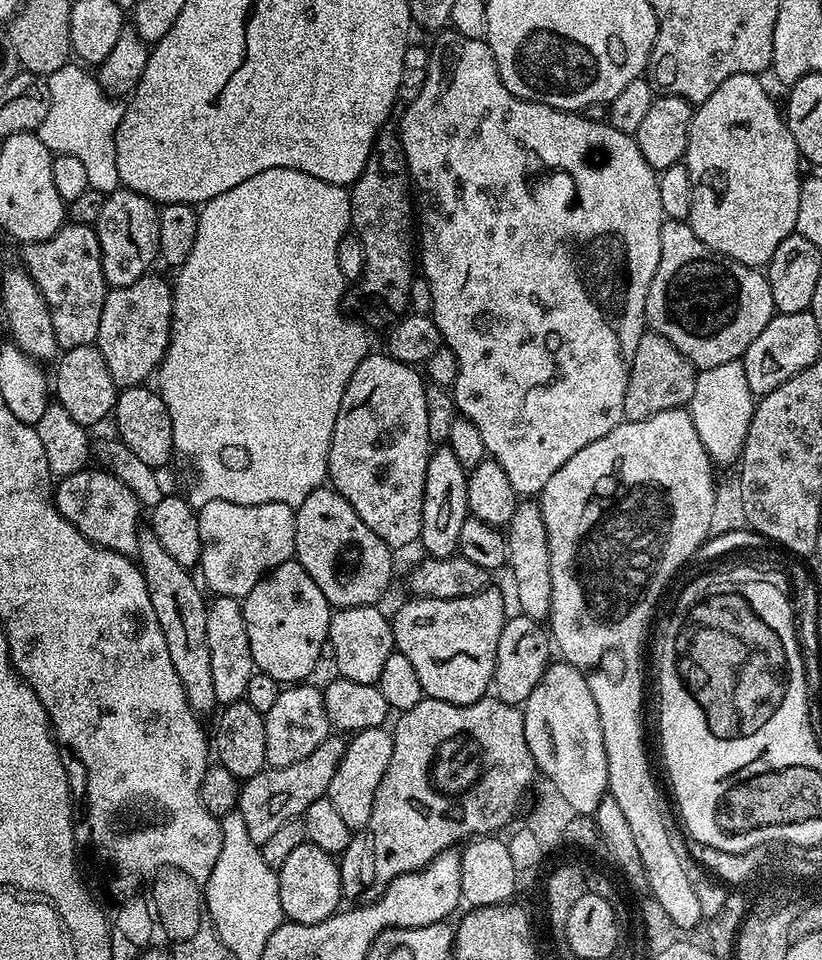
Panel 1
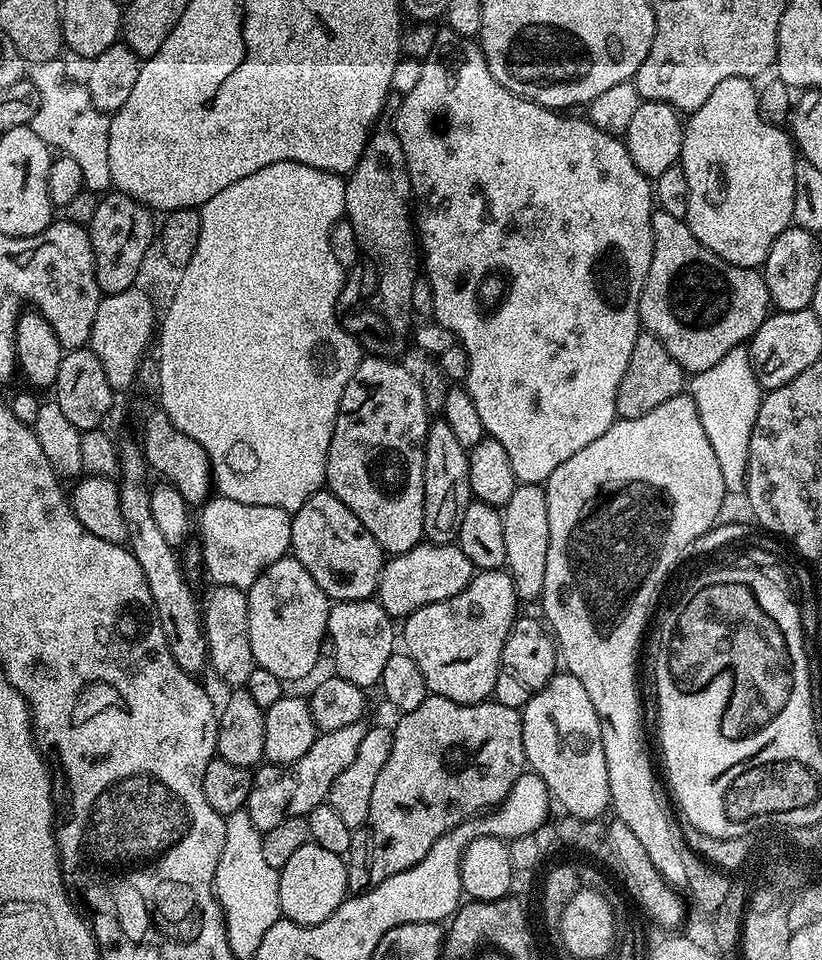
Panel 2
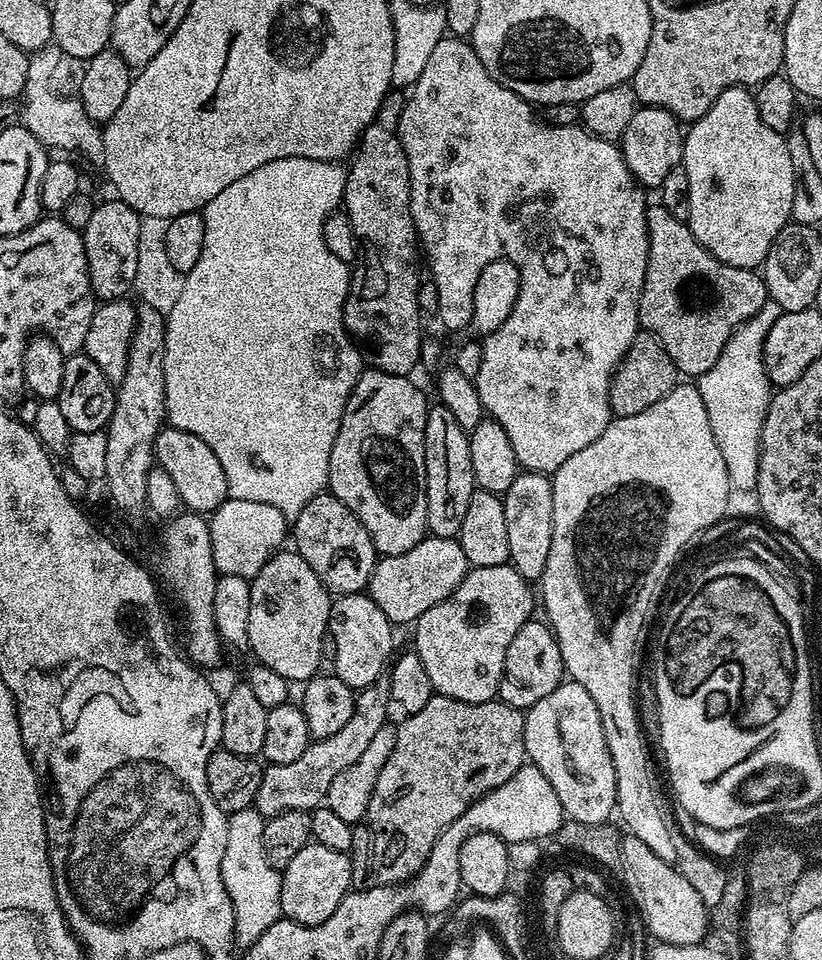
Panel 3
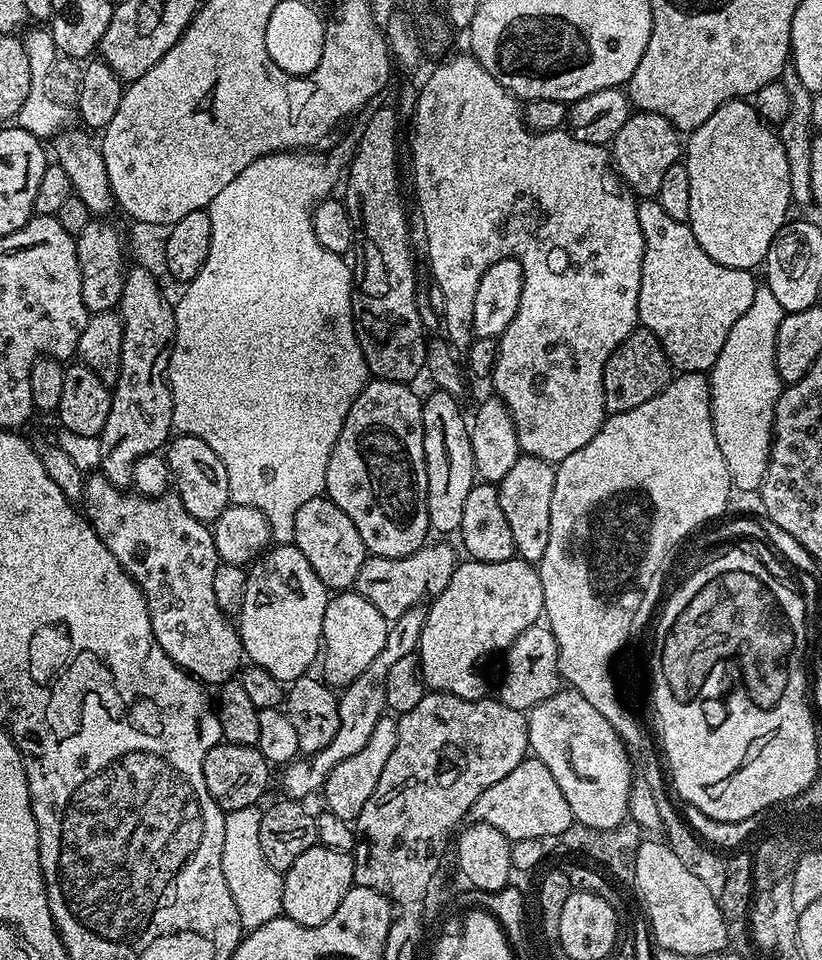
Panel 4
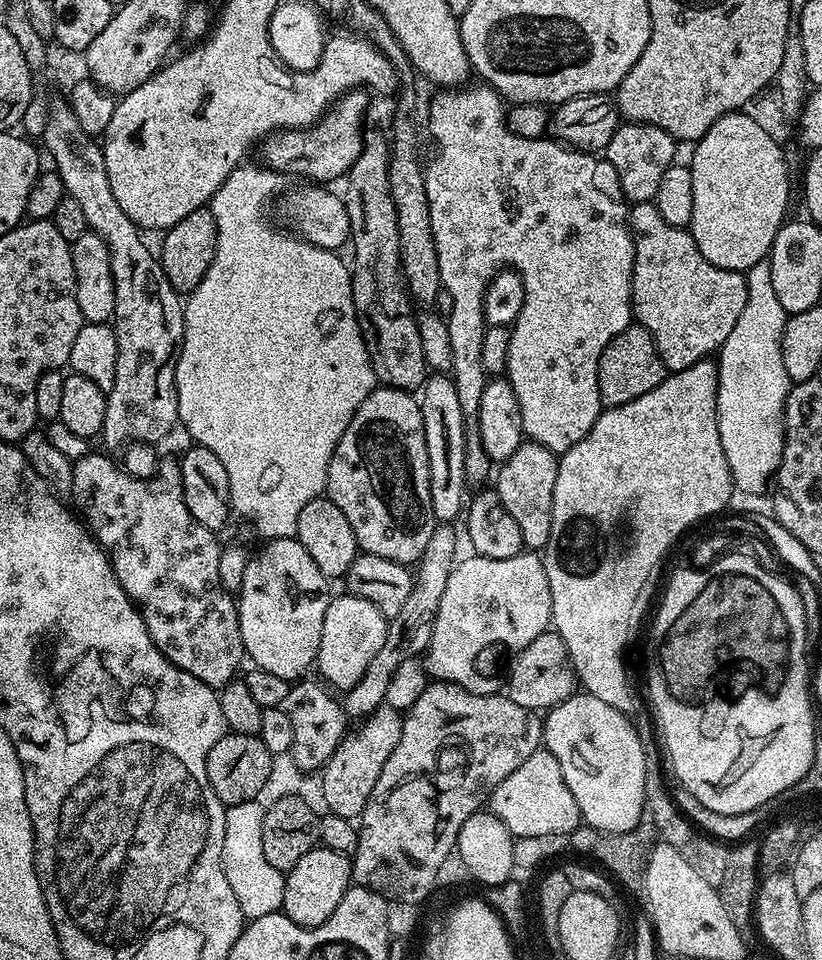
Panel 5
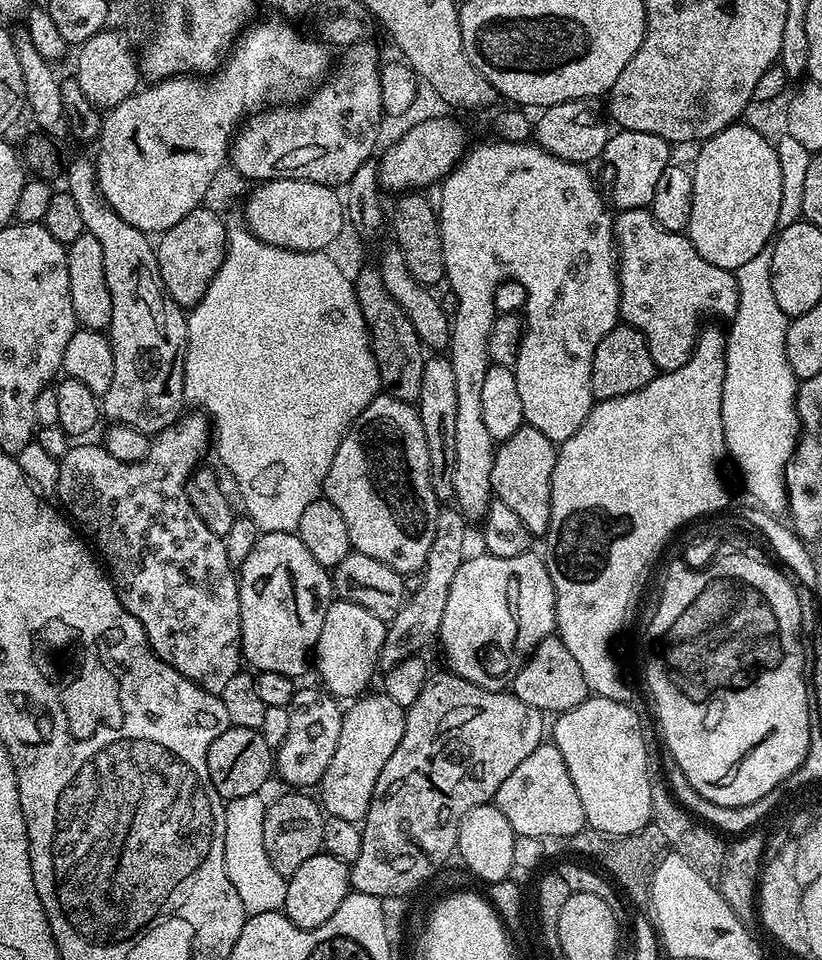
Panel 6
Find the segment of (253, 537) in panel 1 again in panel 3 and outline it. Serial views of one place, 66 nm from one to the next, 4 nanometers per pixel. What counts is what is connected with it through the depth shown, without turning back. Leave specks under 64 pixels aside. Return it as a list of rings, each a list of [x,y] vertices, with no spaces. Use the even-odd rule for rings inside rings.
[[[224,500],[222,506],[218,506],[210,513],[208,520],[210,530],[210,550],[214,558],[214,566],[220,576],[241,576],[251,581],[252,577],[266,566],[271,556],[276,555],[285,547],[284,539],[290,536],[289,517],[283,516],[274,506],[266,506],[266,502],[246,502],[245,500]]]

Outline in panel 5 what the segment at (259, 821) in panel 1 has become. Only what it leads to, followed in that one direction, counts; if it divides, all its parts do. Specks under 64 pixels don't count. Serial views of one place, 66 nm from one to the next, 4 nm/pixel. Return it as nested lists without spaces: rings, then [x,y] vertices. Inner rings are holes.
[[[448,522],[437,523],[434,534],[430,534],[430,542],[426,542],[426,550],[422,550],[418,563],[414,568],[414,579],[410,598],[402,605],[402,610],[394,614],[388,621],[386,642],[382,642],[382,650],[374,654],[370,666],[366,666],[366,674],[358,678],[358,682],[343,693],[344,711],[356,722],[363,721],[365,716],[374,714],[384,704],[386,689],[390,687],[390,678],[406,658],[423,657],[428,650],[430,634],[434,630],[434,618],[438,614],[438,602],[442,602],[442,594],[446,591],[446,578],[450,578],[456,556],[456,532]]]

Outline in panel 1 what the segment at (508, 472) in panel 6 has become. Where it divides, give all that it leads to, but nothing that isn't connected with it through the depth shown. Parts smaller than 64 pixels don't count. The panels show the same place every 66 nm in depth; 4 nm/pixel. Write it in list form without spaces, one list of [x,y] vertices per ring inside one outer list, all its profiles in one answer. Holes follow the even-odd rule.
[[[517,503],[514,514],[506,526],[508,541],[507,571],[512,571],[512,584],[516,587],[516,600],[520,603],[519,611],[531,620],[547,621],[550,610],[550,550],[546,522],[542,518],[539,503]]]

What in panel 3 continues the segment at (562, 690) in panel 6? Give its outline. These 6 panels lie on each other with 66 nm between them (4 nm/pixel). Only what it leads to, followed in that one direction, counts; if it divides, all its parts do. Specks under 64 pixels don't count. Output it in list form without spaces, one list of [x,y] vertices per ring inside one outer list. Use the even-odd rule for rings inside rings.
[[[529,618],[522,630],[514,634],[514,642],[510,642],[510,650],[506,650],[506,662],[498,699],[502,704],[511,708],[527,710],[534,706],[534,702],[542,702],[550,690],[565,683],[566,673],[562,654],[558,650],[556,636],[551,627],[543,619]]]

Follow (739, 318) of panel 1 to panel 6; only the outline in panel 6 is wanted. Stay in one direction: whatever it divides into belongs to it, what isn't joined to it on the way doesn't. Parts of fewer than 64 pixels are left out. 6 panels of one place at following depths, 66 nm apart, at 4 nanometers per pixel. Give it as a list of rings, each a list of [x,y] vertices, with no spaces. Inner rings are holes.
[[[648,208],[619,209],[612,229],[616,235],[616,259],[620,278],[619,319],[638,330],[650,346],[660,372],[686,366],[696,349],[703,316],[731,318],[738,310],[735,275],[714,262],[706,262],[682,232],[671,232],[652,217]]]

